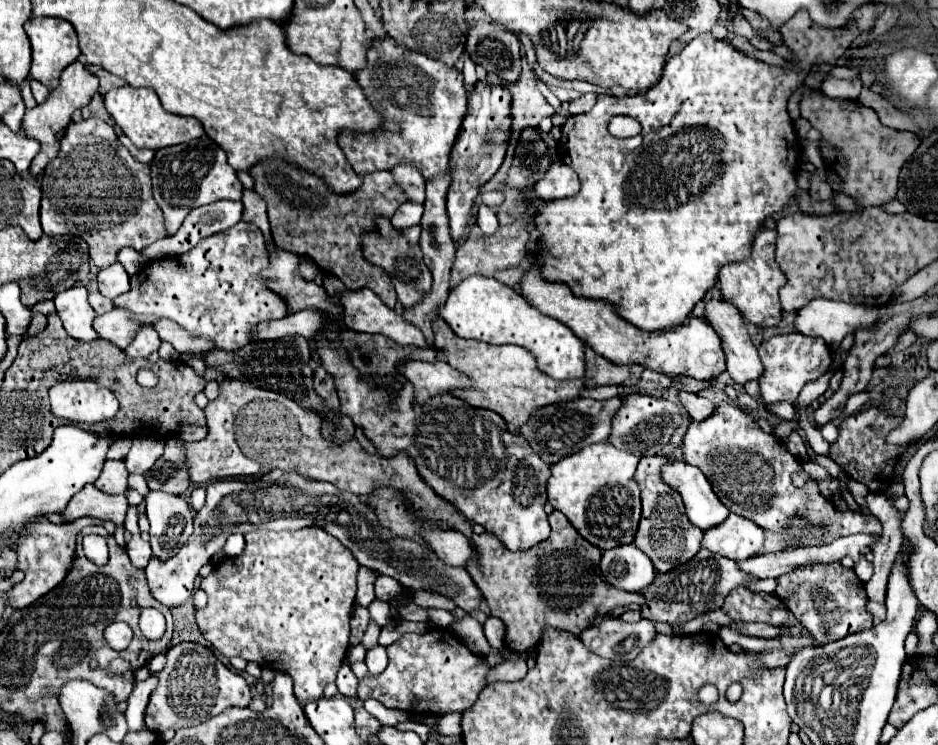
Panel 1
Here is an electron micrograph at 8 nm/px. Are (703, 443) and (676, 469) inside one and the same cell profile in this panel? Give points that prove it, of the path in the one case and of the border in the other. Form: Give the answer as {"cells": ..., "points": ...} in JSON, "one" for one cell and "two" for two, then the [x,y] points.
{"cells":"two","points":[[684,460],[687,464],[692,464],[705,473],[717,498],[732,513]]}

